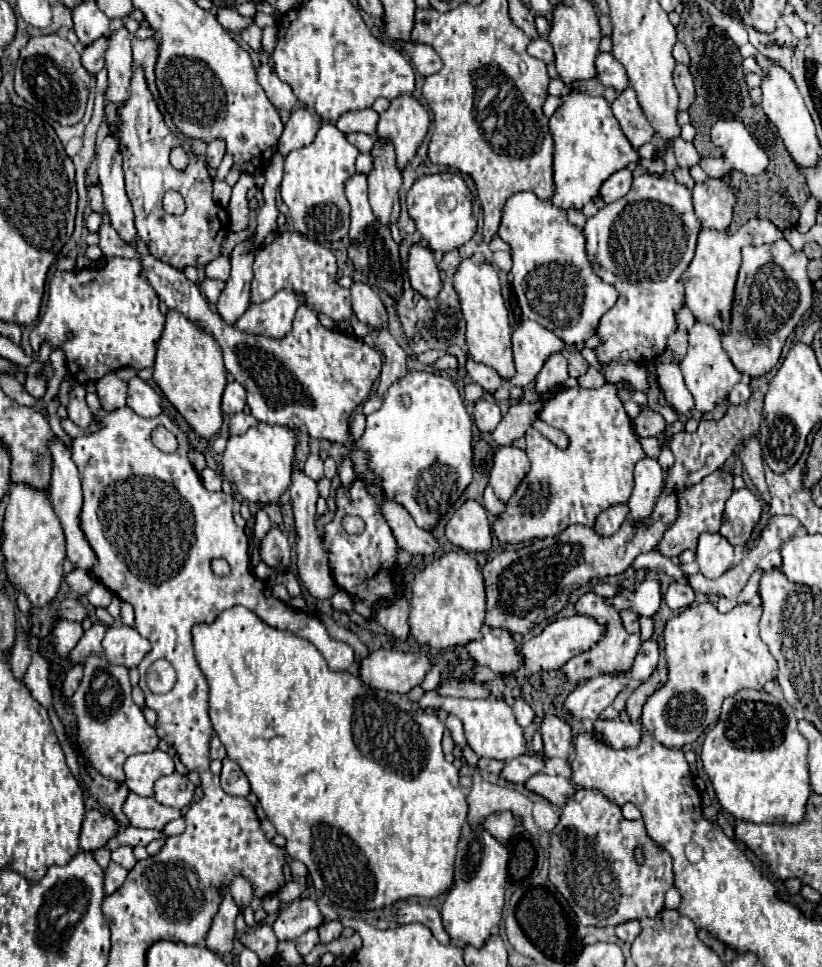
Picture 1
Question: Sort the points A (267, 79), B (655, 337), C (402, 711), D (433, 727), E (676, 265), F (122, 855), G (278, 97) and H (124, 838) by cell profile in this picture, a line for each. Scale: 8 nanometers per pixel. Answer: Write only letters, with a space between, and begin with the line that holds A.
A G
B E
C D
F
H

